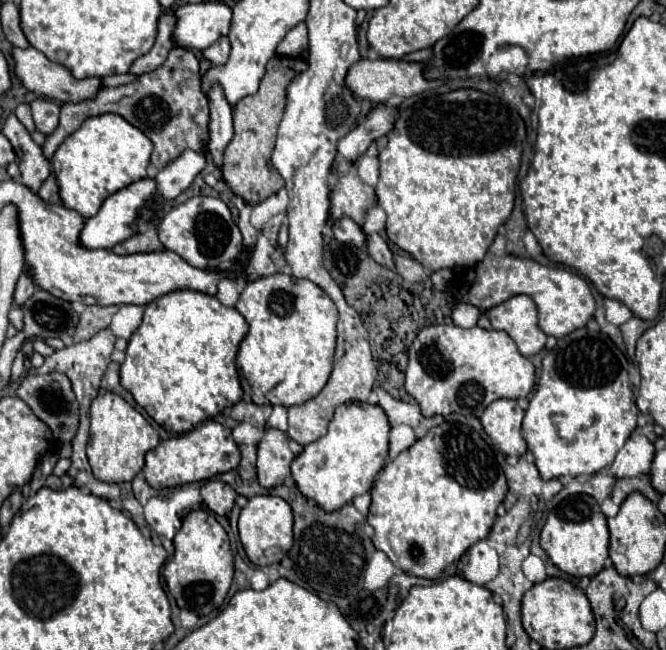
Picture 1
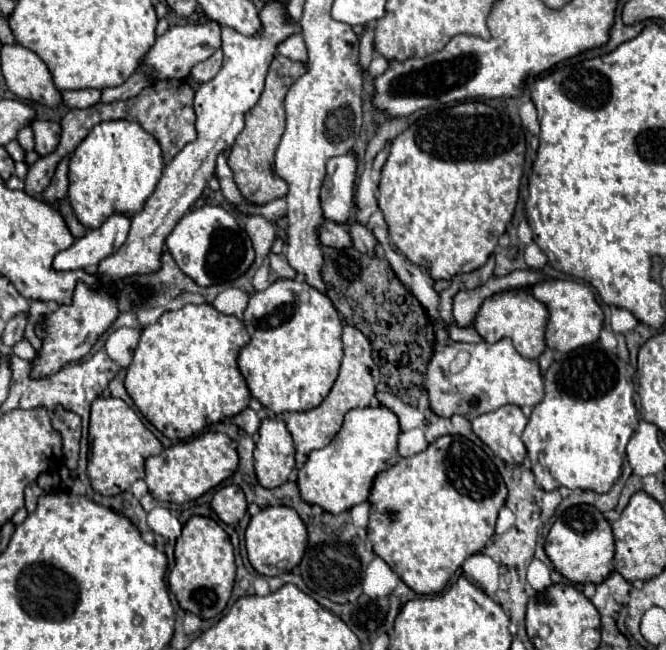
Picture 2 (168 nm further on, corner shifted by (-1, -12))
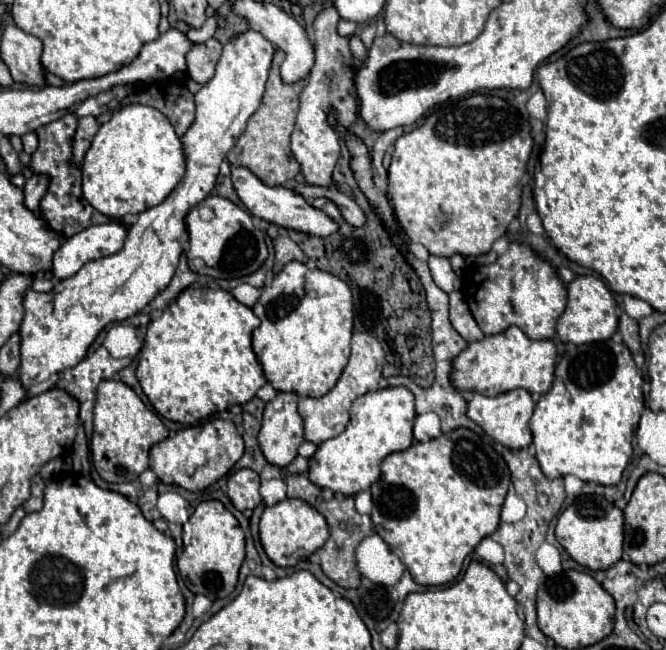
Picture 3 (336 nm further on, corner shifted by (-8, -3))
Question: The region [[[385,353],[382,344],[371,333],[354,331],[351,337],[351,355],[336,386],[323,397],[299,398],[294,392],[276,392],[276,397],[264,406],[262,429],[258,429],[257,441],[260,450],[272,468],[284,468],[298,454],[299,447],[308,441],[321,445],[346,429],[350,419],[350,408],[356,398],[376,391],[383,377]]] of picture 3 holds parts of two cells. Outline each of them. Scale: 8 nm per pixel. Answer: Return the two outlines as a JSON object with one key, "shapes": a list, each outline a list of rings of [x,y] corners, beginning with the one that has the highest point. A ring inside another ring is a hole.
{"shapes":[[[[354,331],[351,337],[351,355],[344,372],[336,382],[336,386],[323,397],[299,398],[298,414],[302,416],[304,424],[304,439],[315,445],[336,437],[346,429],[350,419],[350,408],[356,398],[365,393],[376,391],[379,381],[383,377],[385,353],[382,344],[371,333]]],[[[276,392],[276,397],[264,406],[262,429],[258,429],[257,441],[260,450],[272,468],[284,468],[298,454],[299,447],[304,443],[304,424],[298,414],[299,396],[294,392]]]]}

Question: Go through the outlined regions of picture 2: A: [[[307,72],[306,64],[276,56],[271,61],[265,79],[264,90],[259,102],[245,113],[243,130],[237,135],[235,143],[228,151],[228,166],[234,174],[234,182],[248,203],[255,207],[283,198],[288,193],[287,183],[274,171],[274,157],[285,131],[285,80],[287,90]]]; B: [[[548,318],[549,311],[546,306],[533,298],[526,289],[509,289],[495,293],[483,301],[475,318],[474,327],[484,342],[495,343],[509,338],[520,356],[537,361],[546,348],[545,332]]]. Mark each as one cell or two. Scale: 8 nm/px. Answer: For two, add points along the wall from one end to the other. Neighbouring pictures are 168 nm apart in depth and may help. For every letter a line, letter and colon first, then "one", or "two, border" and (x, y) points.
A: one
B: one

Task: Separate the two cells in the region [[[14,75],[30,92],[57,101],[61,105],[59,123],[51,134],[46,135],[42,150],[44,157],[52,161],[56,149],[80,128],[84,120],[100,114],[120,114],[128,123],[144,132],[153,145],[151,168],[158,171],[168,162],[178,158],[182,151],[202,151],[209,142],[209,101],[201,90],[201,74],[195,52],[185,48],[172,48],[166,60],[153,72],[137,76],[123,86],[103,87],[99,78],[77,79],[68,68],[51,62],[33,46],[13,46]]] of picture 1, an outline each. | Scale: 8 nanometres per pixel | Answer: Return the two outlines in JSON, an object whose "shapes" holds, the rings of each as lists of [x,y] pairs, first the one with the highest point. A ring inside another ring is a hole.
{"shapes":[[[[13,46],[11,56],[14,61],[14,75],[18,77],[20,83],[30,92],[45,97],[45,99],[57,101],[57,103],[80,102],[89,98],[94,98],[102,86],[99,78],[77,79],[70,74],[68,68],[51,62],[46,55],[36,50],[33,46],[28,48],[18,48]]],[[[173,47],[172,51],[169,52],[166,57],[165,62],[153,72],[146,72],[141,76],[137,76],[136,80],[129,82],[129,84],[124,84],[123,86],[101,86],[94,98],[75,103],[61,103],[58,126],[54,132],[46,135],[44,145],[41,146],[44,157],[51,162],[54,153],[56,153],[56,149],[66,140],[66,138],[68,138],[68,136],[72,135],[73,132],[76,132],[77,128],[80,128],[84,120],[92,118],[92,116],[100,116],[100,114],[107,113],[120,114],[128,123],[133,124],[136,128],[140,128],[140,131],[144,132],[144,134],[150,138],[153,145],[153,152],[150,160],[151,168],[154,171],[164,168],[168,162],[171,162],[174,158],[178,158],[178,156],[182,154],[182,151],[186,149],[202,151],[209,142],[208,125],[210,116],[209,101],[201,90],[201,74],[198,63],[195,52],[185,48]]]]}

